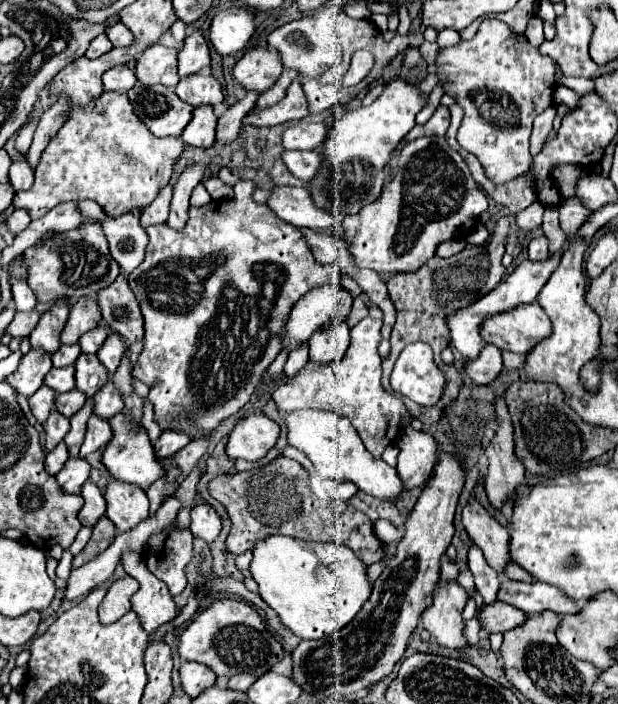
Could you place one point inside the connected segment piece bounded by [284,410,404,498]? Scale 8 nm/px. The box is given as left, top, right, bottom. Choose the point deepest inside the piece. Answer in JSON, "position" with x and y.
{"position":[330,441]}

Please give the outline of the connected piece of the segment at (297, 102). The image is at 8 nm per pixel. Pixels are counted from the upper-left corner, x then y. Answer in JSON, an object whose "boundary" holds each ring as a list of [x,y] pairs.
{"boundary":[[[294,80],[288,86],[286,96],[278,104],[250,112],[244,118],[244,124],[250,124],[250,126],[276,126],[276,124],[284,124],[284,122],[290,122],[290,120],[300,120],[308,114],[310,112],[308,112],[306,96],[302,92],[302,84],[298,80]]]}

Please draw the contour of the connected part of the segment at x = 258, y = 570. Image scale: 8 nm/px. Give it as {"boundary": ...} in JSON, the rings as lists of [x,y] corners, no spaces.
{"boundary":[[[268,536],[254,544],[254,558],[250,564],[252,578],[260,586],[262,600],[278,612],[282,624],[298,638],[314,640],[324,638],[336,630],[342,630],[370,598],[372,584],[368,580],[368,566],[348,546],[336,546],[334,542],[308,542],[292,536]]]}

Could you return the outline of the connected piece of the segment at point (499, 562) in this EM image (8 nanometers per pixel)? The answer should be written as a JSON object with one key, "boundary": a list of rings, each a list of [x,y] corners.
{"boundary":[[[472,496],[464,506],[462,524],[468,536],[482,548],[486,562],[494,570],[502,570],[510,562],[508,528],[504,528],[494,516],[490,516],[476,496]]]}

